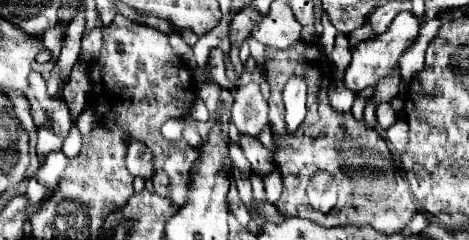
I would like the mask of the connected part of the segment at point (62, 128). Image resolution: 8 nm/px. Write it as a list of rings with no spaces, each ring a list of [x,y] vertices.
[[[40,73],[30,75],[30,87],[26,91],[26,97],[30,99],[32,117],[40,127],[48,127],[58,137],[68,137],[74,117],[68,109],[68,105],[60,99],[54,99],[46,91],[46,81]]]

